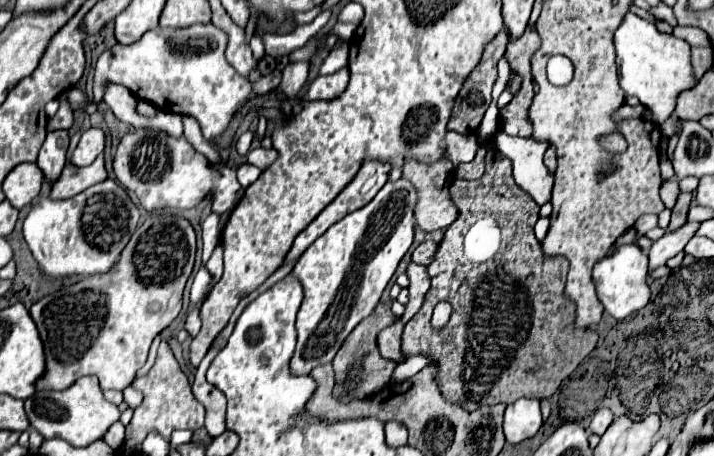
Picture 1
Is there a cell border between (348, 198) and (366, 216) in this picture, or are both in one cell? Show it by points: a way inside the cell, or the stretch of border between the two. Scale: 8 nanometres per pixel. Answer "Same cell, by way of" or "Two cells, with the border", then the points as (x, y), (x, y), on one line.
Two cells, with the border (299, 258), (325, 231), (329, 230), (331, 225), (340, 221), (349, 213), (354, 213), (367, 205), (367, 203), (370, 203), (388, 181)

